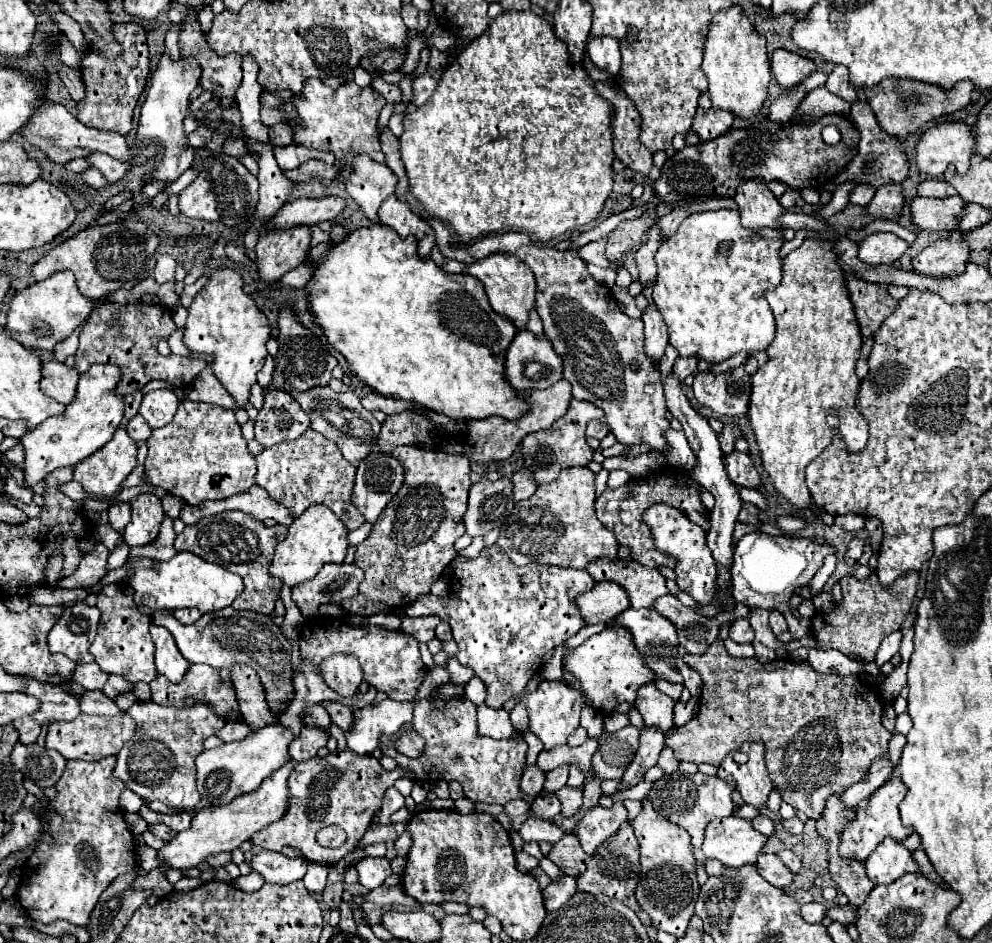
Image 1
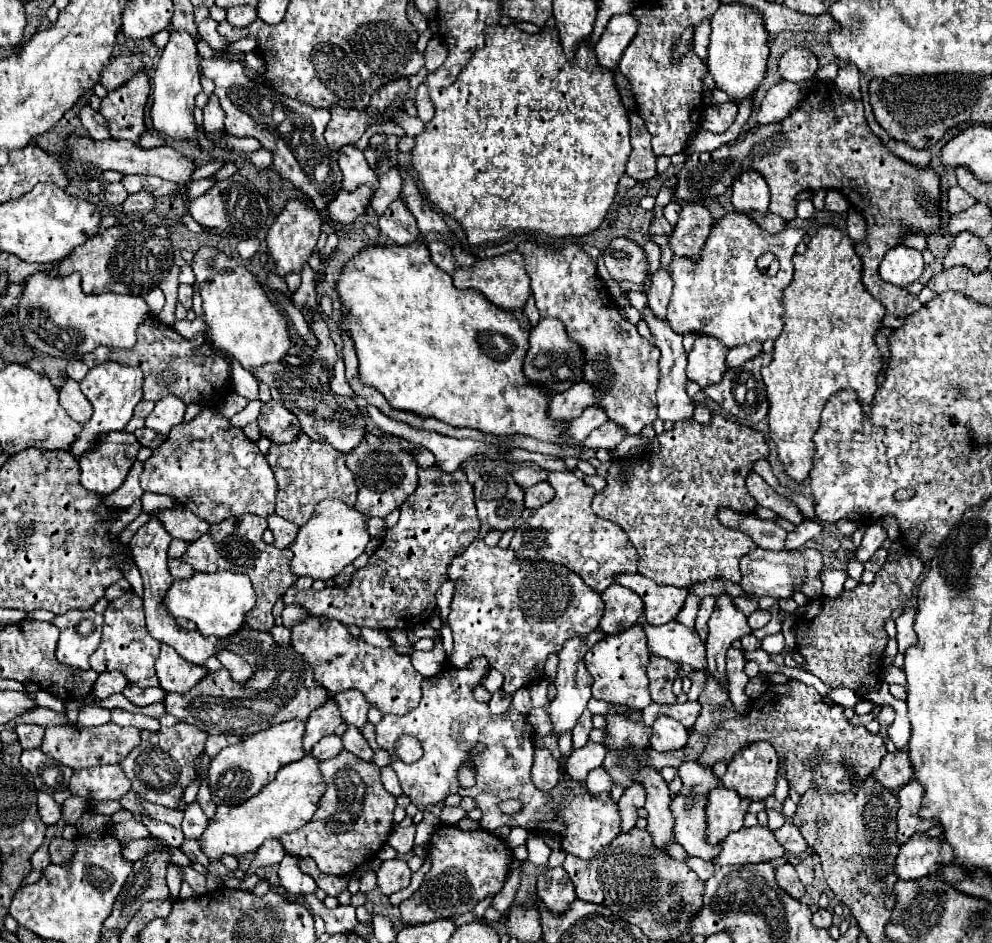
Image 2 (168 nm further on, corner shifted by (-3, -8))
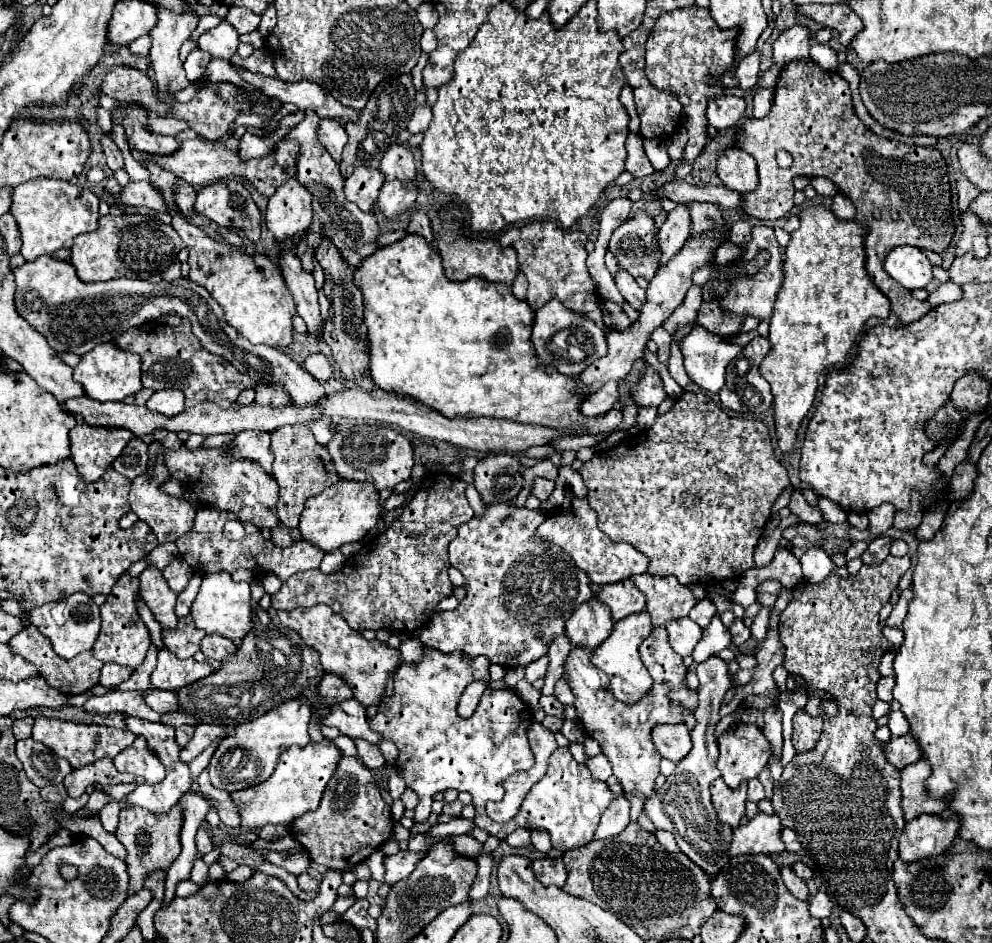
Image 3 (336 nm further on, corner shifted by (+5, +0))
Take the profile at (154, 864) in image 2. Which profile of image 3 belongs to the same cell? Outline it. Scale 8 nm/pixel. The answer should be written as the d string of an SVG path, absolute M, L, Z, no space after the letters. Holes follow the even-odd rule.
M175 804L167 814L151 814L149 810L143 810L141 806L123 808L119 814L119 828L117 828L117 840L127 848L127 872L131 876L129 882L129 894L139 892L143 888L145 876L151 870L167 870L171 862L181 852L179 842L179 830L183 824L183 808Z

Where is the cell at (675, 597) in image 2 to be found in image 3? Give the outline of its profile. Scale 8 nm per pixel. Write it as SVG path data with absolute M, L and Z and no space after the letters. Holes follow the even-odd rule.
M641 574L631 578L635 586L647 596L645 610L651 614L653 626L665 626L671 620L683 618L697 604L691 590L677 582L677 578L659 578Z

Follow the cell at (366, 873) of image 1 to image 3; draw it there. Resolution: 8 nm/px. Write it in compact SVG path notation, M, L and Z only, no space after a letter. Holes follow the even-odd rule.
M401 850L395 856L387 856L385 882L395 884L395 882L407 878L415 870L417 862L421 862L425 856L427 856L427 852L411 852L411 850Z

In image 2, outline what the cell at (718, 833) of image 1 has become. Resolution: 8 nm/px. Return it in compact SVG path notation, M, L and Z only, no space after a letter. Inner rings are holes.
M757 824L753 828L741 828L737 832L727 834L727 838L723 838L721 842L721 852L713 860L713 864L759 864L779 858L783 854L785 850L775 842L773 832Z

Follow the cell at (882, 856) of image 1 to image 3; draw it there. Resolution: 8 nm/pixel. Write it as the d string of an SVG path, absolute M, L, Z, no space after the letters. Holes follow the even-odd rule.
M921 814L905 824L899 838L899 856L905 862L915 862L929 856L939 856L951 848L959 830L957 818L941 818L935 814Z

